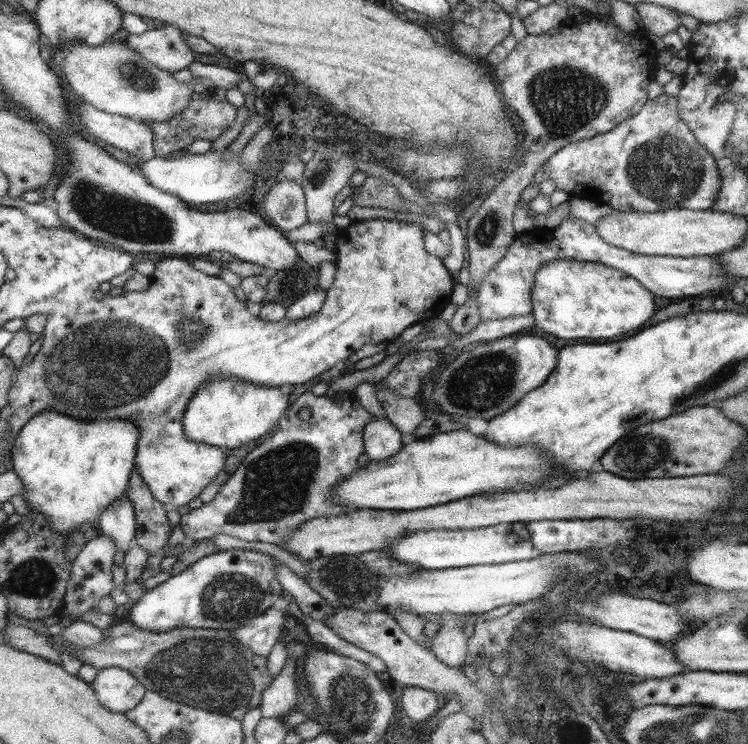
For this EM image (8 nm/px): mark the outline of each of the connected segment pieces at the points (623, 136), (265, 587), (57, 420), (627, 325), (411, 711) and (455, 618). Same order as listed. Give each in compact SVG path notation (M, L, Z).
M664 92L661 96L649 100L643 104L641 110L637 114L630 116L629 119L623 120L618 126L613 127L610 131L604 132L602 135L595 135L588 139L570 142L561 147L555 154L551 155L545 163L542 164L543 178L551 180L555 183L555 188L561 192L567 192L570 198L583 198L595 204L607 204L615 210L623 212L657 212L675 208L688 208L689 210L708 210L715 204L715 199L719 196L721 189L722 174L719 172L718 165L710 152L695 140L693 132L687 128L687 124L683 123L681 116L678 114L678 99L667 96Z
M233 548L230 550L218 550L217 552L199 558L190 564L183 572L170 576L165 582L144 590L142 597L134 601L129 609L129 622L137 628L143 628L147 632L169 632L177 627L211 628L231 630L233 627L242 627L249 620L259 616L271 605L282 591L282 586L277 582L277 574L273 572L275 562L273 556L263 552Z
M43 410L25 424L9 448L11 470L23 484L23 500L31 511L45 516L57 534L79 531L81 524L96 520L109 504L126 492L134 468L140 429L129 420L81 421L55 410Z
M549 260L535 272L532 312L535 330L557 338L611 338L639 328L655 312L653 296L633 277L599 262Z
M404 687L399 703L403 712L411 718L412 724L418 726L437 713L437 700L437 695L427 689Z
M441 612L440 627L431 637L431 646L435 658L448 667L460 667L467 653L467 636L462 628L465 626L463 615Z

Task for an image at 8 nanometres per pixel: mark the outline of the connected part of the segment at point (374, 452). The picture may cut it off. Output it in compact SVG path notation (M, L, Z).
M375 418L363 425L362 444L369 461L381 461L402 448L401 435L385 418Z

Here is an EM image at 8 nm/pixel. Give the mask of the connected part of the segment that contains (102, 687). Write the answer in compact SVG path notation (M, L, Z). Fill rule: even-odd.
M102 668L90 682L99 704L111 712L124 713L141 701L143 685L121 668Z

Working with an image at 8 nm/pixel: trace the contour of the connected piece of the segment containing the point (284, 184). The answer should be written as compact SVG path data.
M278 179L262 197L256 209L280 231L293 230L306 222L304 192L298 182Z

